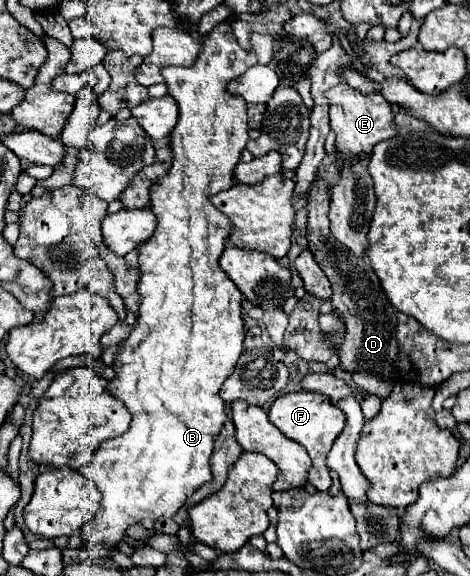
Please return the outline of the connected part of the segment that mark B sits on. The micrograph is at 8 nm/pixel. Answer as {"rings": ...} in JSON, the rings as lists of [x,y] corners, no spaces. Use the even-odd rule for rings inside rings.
{"rings":[[[221,23],[215,31],[201,39],[203,49],[193,67],[167,67],[161,71],[169,95],[179,105],[179,121],[171,133],[173,165],[169,173],[151,189],[151,211],[157,217],[157,229],[149,241],[137,247],[141,273],[139,319],[129,339],[121,345],[121,353],[113,365],[117,377],[109,383],[109,393],[113,393],[113,397],[117,397],[129,409],[133,419],[129,429],[121,437],[105,441],[91,461],[93,483],[103,495],[101,511],[93,521],[81,527],[83,547],[91,559],[109,559],[111,551],[119,547],[131,525],[137,525],[143,519],[157,521],[159,517],[173,517],[185,505],[189,495],[213,479],[213,441],[227,421],[227,409],[219,397],[219,391],[243,353],[245,323],[241,313],[243,295],[219,267],[219,257],[233,227],[229,225],[229,219],[213,207],[209,197],[231,189],[235,165],[239,163],[241,151],[249,141],[247,103],[241,97],[229,95],[227,83],[241,77],[241,73],[253,65],[271,63],[279,47],[269,35],[257,33],[251,37],[251,43],[253,51],[241,49],[229,23]]]}

